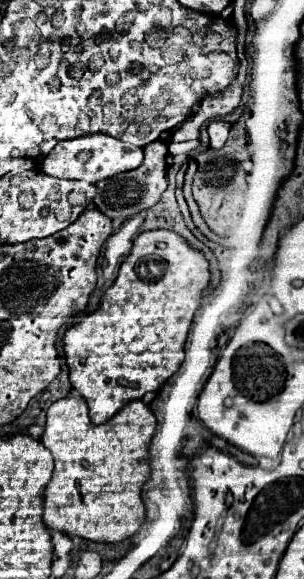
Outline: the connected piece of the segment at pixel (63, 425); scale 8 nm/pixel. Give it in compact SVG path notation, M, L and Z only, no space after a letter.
M67 396L53 402L47 410L47 426L41 442L55 458L55 472L51 484L43 494L43 522L47 528L55 528L67 536L79 536L93 542L121 542L133 536L145 520L145 504L141 500L141 488L151 476L149 444L157 428L157 418L143 400L131 400L109 422L93 424L89 420L89 408L81 396Z

